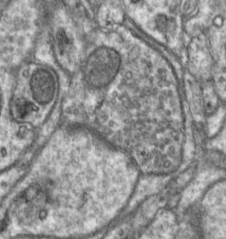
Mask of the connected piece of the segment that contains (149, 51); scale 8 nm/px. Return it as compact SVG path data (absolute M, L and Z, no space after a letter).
M124 24L117 25L111 29L101 29L96 27L86 38L86 49L84 58L79 69L71 75L69 91L63 99L61 124L68 126L86 127L110 145L124 150L130 155L135 162L141 174L169 174L174 172L180 165L182 160L182 145L184 141L184 118L182 113L180 96L178 93L178 81L169 62L162 54L147 44L145 41L137 37Z

